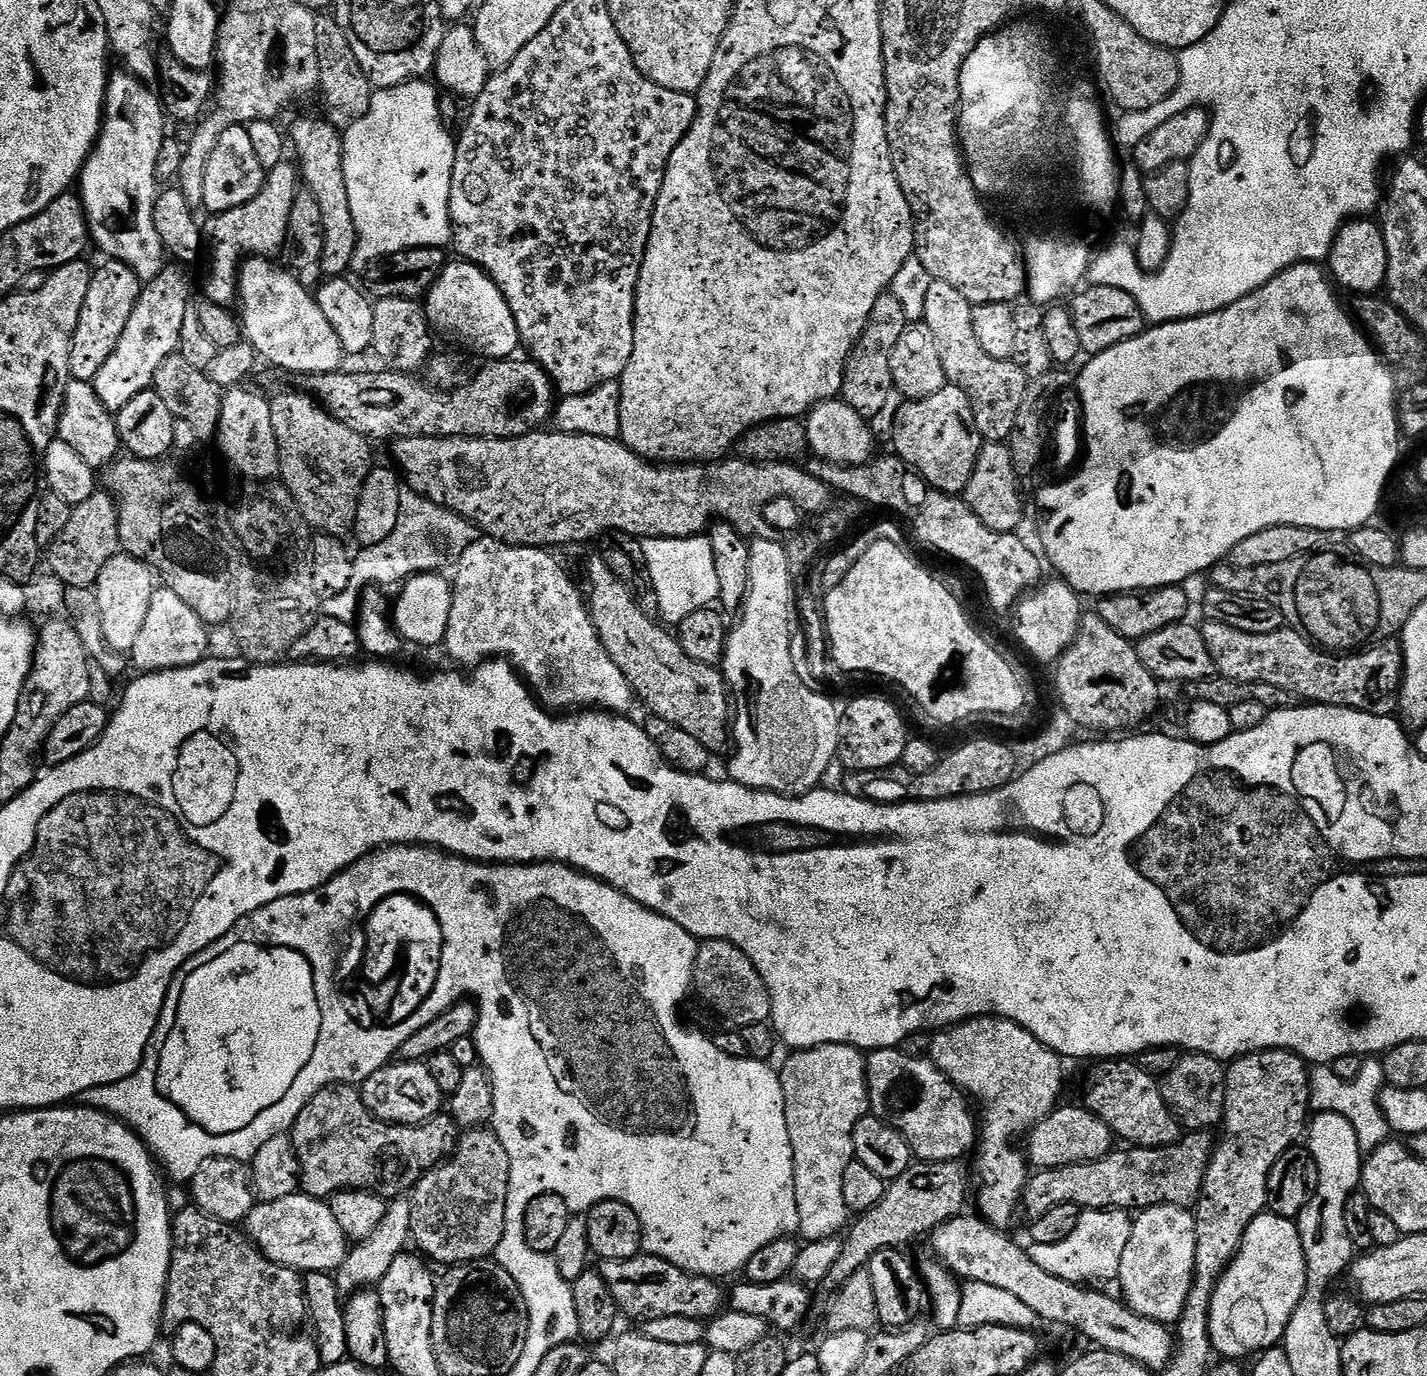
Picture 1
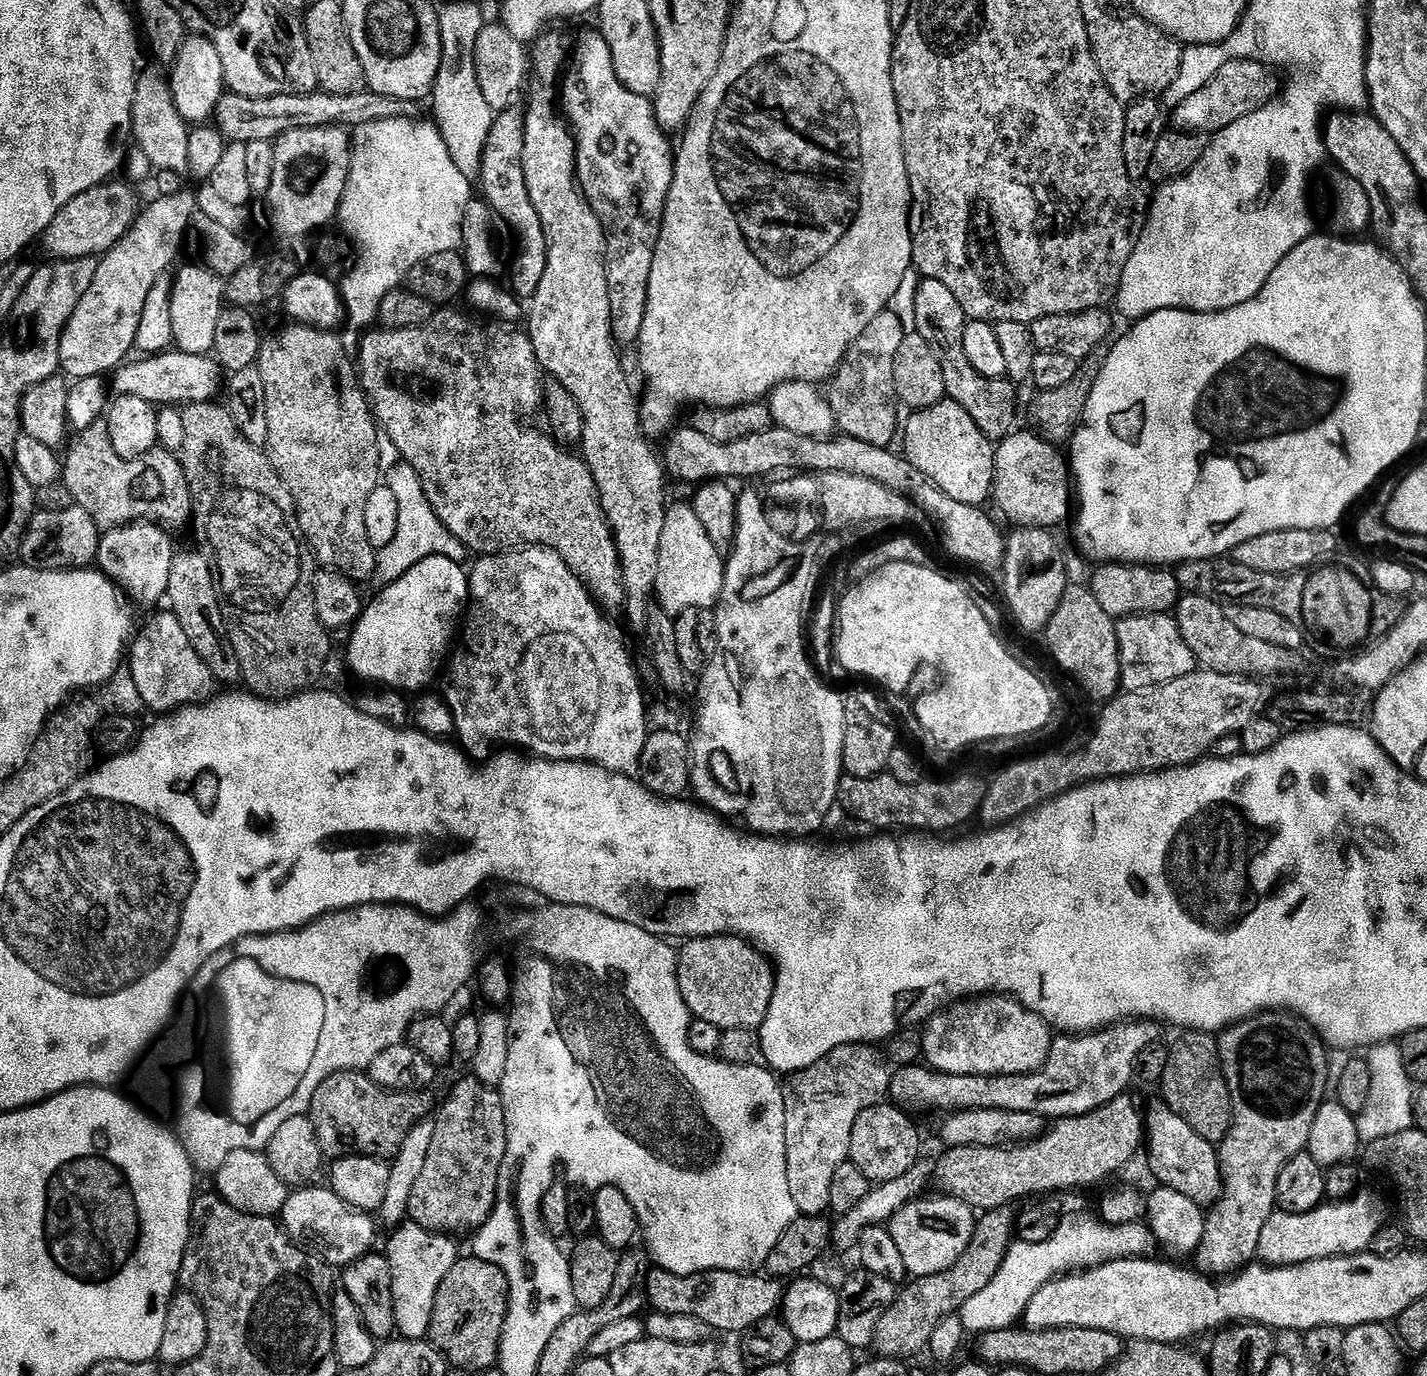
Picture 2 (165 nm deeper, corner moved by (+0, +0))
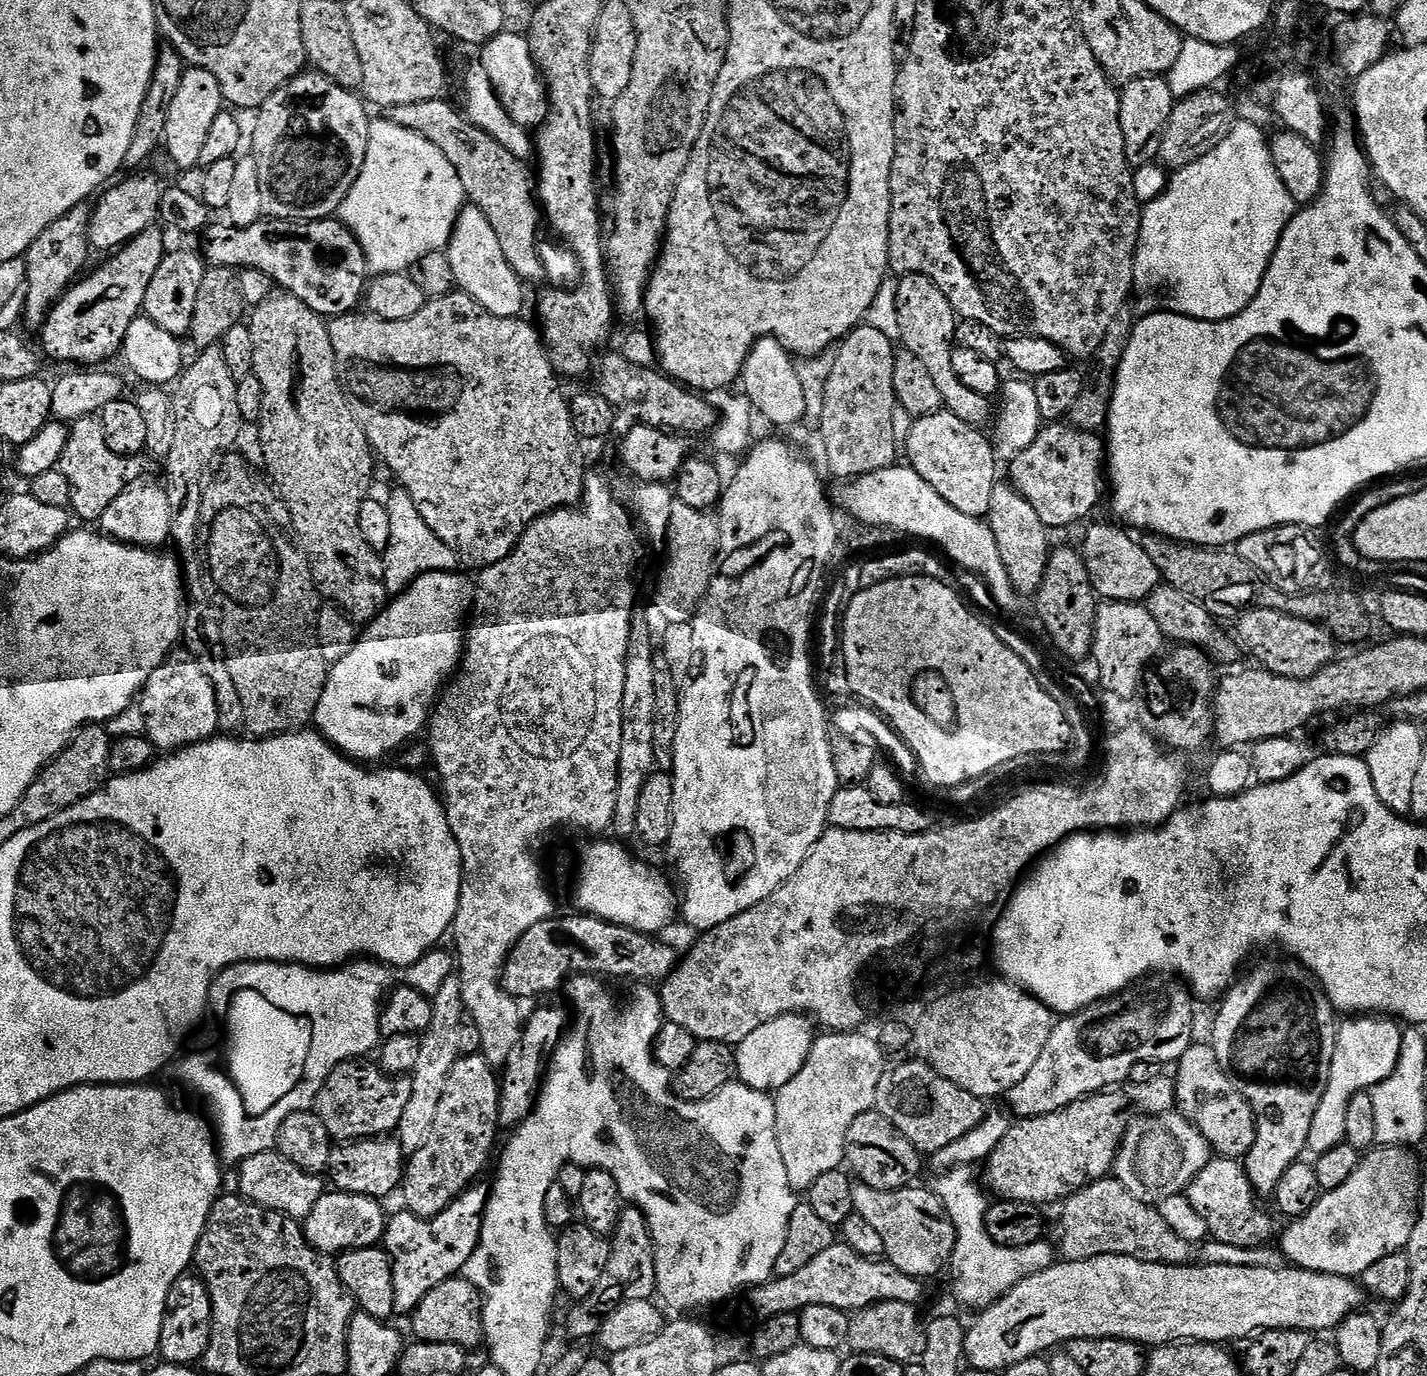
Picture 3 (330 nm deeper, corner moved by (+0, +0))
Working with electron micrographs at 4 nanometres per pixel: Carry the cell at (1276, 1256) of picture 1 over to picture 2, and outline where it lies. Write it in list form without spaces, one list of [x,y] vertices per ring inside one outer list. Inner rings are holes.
[[[1367,1190],[1357,1192],[1351,1200],[1325,1202],[1306,1214],[1290,1214],[1277,1210],[1266,1222],[1266,1226],[1262,1226],[1262,1238],[1258,1238],[1258,1256],[1268,1266],[1305,1264],[1311,1260],[1329,1260],[1332,1256],[1358,1256],[1368,1252],[1370,1242],[1374,1242],[1374,1234],[1378,1234],[1385,1223],[1383,1202]]]

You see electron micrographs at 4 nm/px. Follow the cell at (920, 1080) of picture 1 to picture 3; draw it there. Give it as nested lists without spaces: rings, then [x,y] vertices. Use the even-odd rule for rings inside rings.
[[[1176,982],[1168,983],[1172,984],[1148,984],[1145,988],[1129,986],[1123,992],[1107,996],[1105,1000],[1099,1000],[1098,1003],[1082,1008],[1075,1014],[1057,1019],[1052,1025],[1050,1038],[1046,1038],[1046,1047],[1042,1049],[1042,1054],[1038,1054],[1038,1062],[1034,1062],[1028,1079],[1022,1084],[1015,1084],[1006,1094],[1006,1100],[1012,1103],[1011,1111],[1020,1118],[1040,1116],[1044,1112],[1054,1114],[1054,1110],[1062,1110],[1088,1096],[1094,1096],[1098,1092],[1125,1083],[1130,1070],[1138,1066],[1138,1062],[1154,1060],[1158,1064],[1168,1066],[1179,1060],[1181,1054],[1194,1042],[1192,1036],[1194,1000],[1187,987]]]

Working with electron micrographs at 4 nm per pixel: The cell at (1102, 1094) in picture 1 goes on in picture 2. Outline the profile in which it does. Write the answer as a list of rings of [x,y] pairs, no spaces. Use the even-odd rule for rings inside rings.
[[[1163,1099],[1146,1108],[1146,1152],[1148,1148],[1148,1164],[1159,1183],[1170,1190],[1178,1190],[1178,1194],[1186,1194],[1194,1203],[1201,1206],[1215,1204],[1220,1196],[1220,1157],[1217,1145],[1206,1142],[1198,1130],[1186,1126],[1174,1110],[1165,1104]]]

